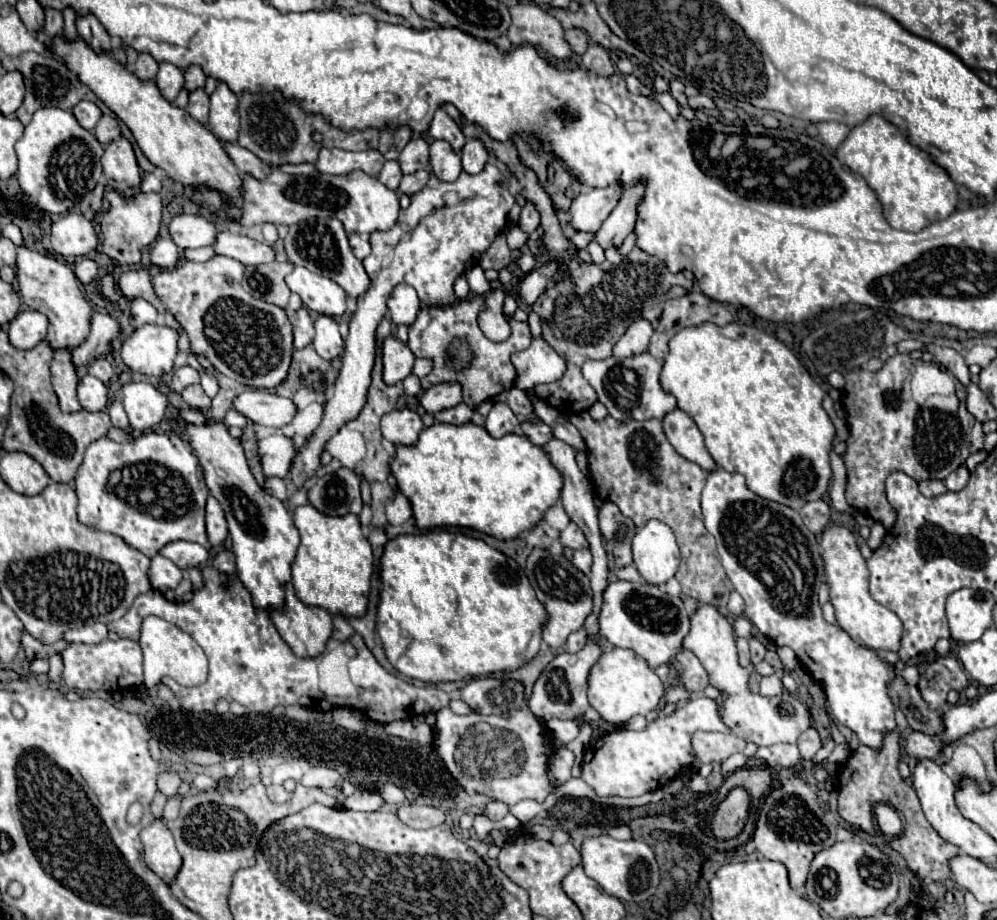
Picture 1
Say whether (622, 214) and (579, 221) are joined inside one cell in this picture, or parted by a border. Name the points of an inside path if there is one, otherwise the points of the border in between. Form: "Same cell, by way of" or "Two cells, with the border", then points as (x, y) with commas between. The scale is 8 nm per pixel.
Two cells, with the border (595, 233), (600, 229), (603, 221), (609, 217), (611, 211), (615, 209), (617, 203), (619, 203), (624, 188)

